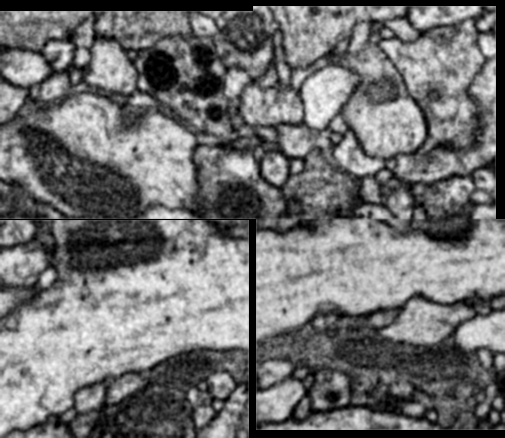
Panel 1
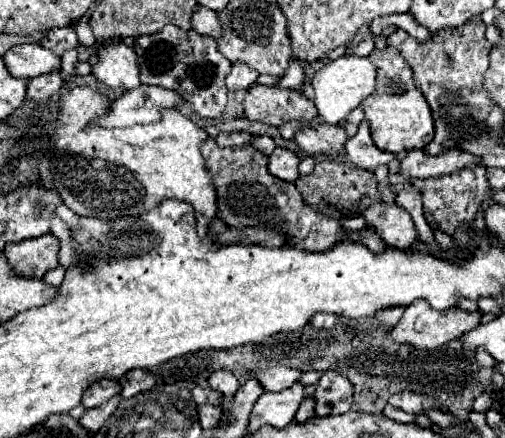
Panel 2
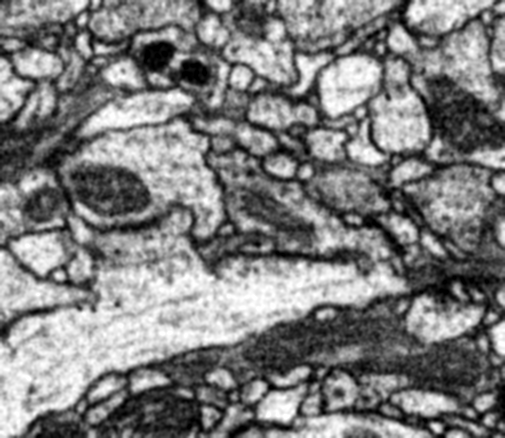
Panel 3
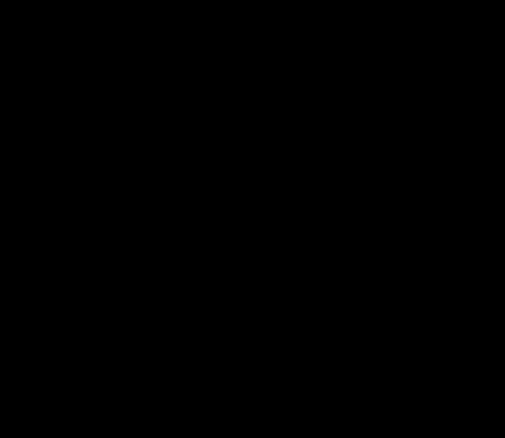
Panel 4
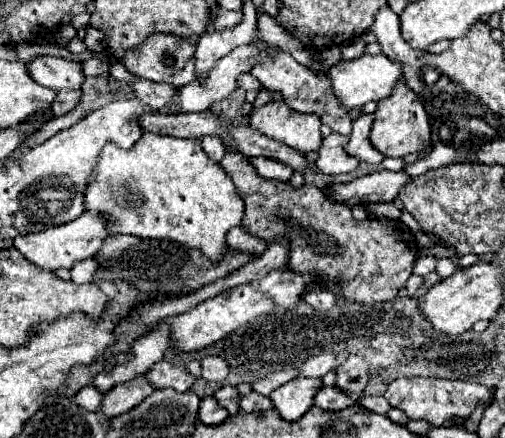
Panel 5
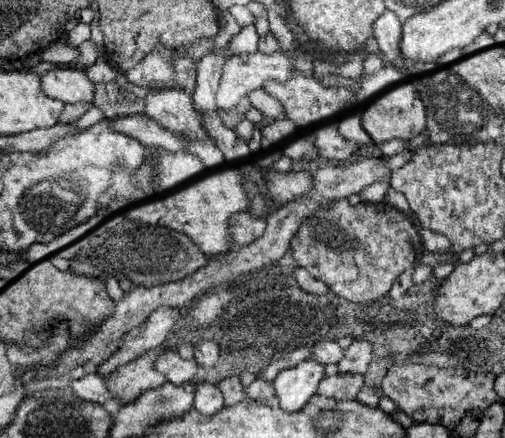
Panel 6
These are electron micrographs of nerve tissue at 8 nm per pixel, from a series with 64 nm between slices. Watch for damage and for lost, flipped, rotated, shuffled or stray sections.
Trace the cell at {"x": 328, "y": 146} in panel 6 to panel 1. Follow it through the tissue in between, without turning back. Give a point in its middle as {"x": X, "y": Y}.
{"x": 295, "y": 141}

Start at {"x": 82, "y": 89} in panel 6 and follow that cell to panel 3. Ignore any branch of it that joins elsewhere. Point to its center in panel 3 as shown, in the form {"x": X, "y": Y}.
{"x": 32, "y": 63}

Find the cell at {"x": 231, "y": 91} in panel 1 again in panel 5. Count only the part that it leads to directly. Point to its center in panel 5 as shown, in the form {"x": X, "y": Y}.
{"x": 245, "y": 81}

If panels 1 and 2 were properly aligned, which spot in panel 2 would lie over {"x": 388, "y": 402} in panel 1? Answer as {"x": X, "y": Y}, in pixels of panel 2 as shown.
{"x": 385, "y": 411}

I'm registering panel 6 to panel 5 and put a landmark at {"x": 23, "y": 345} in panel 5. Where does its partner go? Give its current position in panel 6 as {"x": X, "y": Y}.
{"x": 19, "y": 335}

